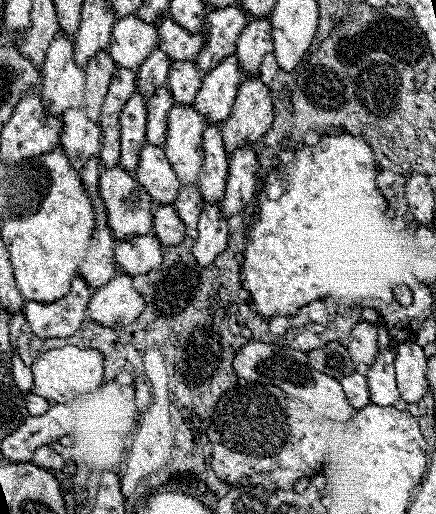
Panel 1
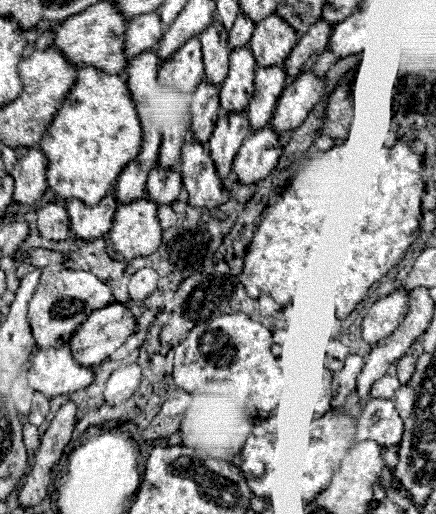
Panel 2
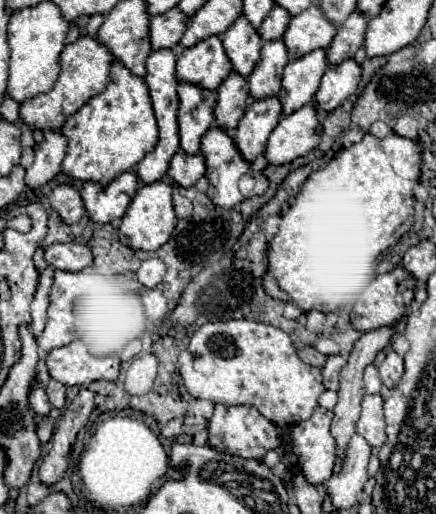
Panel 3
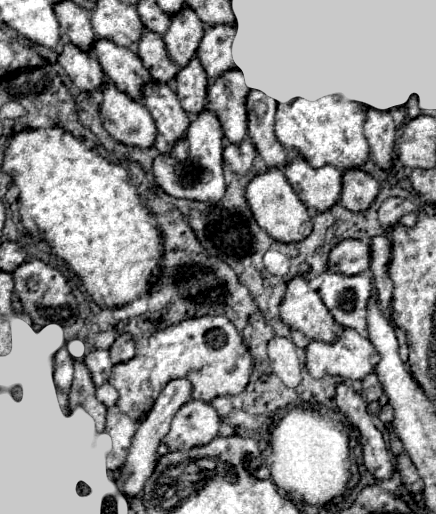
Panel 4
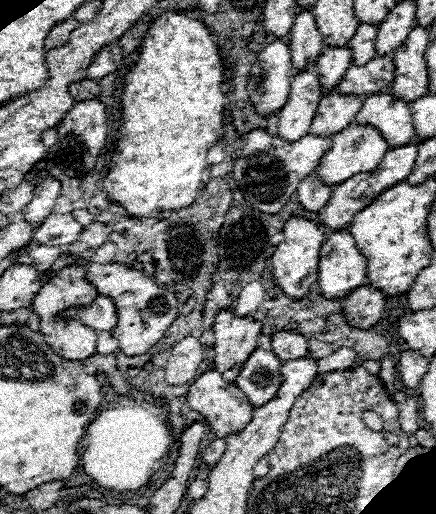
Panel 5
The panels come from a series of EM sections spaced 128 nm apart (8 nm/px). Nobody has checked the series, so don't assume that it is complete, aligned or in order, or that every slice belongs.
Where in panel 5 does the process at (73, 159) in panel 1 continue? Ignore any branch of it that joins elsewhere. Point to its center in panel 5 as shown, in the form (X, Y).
(429, 118)

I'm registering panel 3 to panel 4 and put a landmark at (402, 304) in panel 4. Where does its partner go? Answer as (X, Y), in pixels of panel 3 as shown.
(33, 304)

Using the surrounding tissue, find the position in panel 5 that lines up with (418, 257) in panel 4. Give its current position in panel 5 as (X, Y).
(345, 412)

